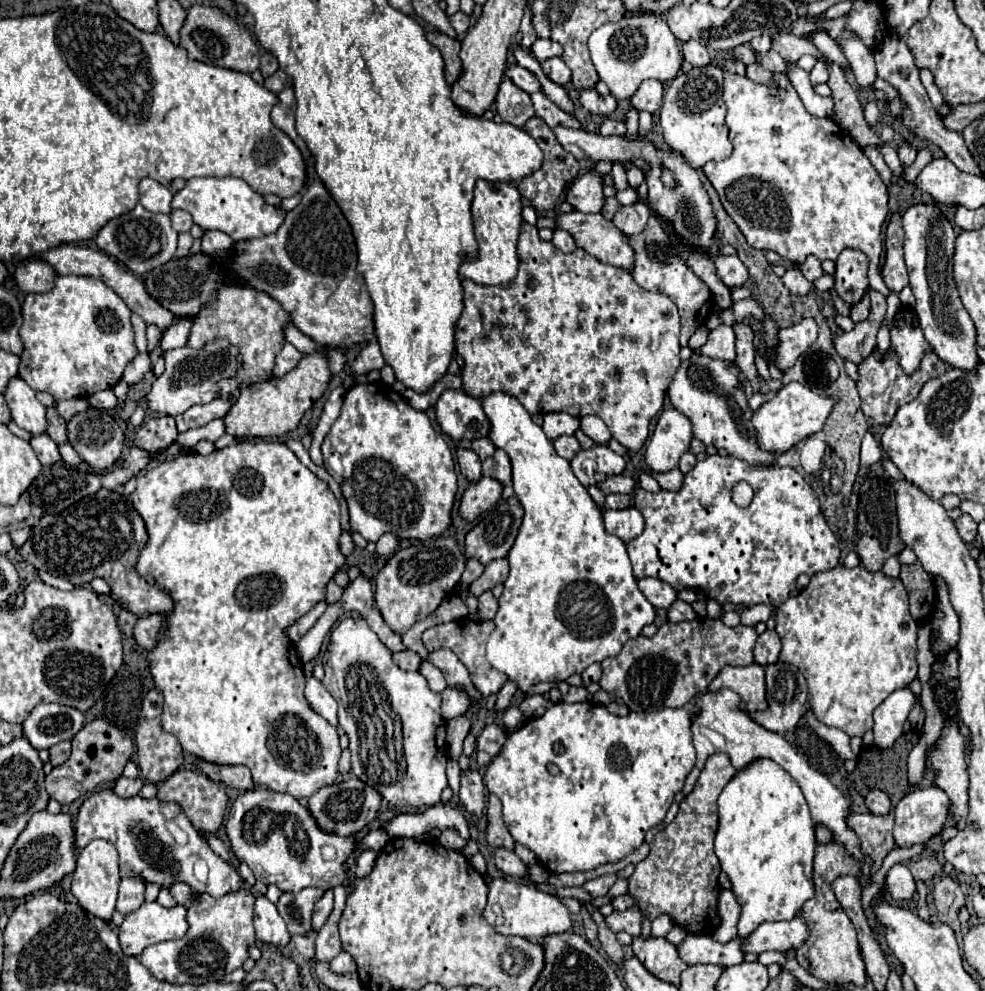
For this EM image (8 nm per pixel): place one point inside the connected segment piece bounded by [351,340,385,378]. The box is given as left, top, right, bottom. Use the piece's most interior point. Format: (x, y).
(370, 358)

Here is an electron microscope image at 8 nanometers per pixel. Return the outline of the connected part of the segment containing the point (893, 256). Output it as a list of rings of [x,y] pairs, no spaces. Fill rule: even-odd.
[[[891,214],[891,220],[885,230],[885,264],[881,268],[881,276],[889,290],[899,292],[909,284],[907,268],[903,262],[903,228],[901,214]]]

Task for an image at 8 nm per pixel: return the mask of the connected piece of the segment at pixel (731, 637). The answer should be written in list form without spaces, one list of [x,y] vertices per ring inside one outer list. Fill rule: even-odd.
[[[701,618],[701,620],[693,620],[693,622],[667,622],[663,624],[657,634],[653,638],[645,638],[645,636],[637,636],[625,642],[623,650],[619,656],[615,658],[607,658],[601,662],[603,674],[599,680],[599,686],[625,700],[625,704],[633,710],[633,712],[653,712],[653,710],[663,710],[663,708],[683,708],[687,702],[691,702],[697,694],[703,694],[707,690],[707,686],[713,682],[713,678],[717,676],[717,672],[725,666],[747,666],[753,664],[753,646],[757,640],[757,632],[755,626],[735,626],[729,628],[725,626],[721,620],[711,620],[711,618]]]

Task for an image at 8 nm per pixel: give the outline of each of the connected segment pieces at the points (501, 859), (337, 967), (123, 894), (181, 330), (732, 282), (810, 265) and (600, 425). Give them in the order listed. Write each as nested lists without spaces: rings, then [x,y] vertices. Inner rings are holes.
[[[495,848],[493,860],[495,860],[495,866],[501,872],[505,872],[505,874],[517,878],[517,880],[525,878],[525,874],[527,874],[527,866],[519,860],[519,856],[515,852],[509,852],[505,848]]]
[[[341,952],[337,958],[333,958],[331,960],[331,970],[333,972],[341,972],[341,974],[345,974],[345,972],[357,972],[357,964],[355,964],[355,960],[353,960],[353,956],[349,954],[349,952]]]
[[[121,880],[119,884],[119,898],[117,898],[117,910],[127,916],[135,912],[143,904],[145,894],[145,882],[143,880]]]
[[[183,318],[179,324],[171,324],[171,326],[165,330],[163,340],[161,340],[161,348],[163,348],[163,352],[165,352],[165,350],[179,348],[179,346],[187,344],[187,338],[189,338],[189,328],[191,328],[189,318]]]
[[[723,254],[715,256],[715,268],[717,268],[717,276],[723,280],[727,288],[743,286],[749,278],[745,264],[737,256],[723,256]]]
[[[809,256],[809,258],[801,264],[801,272],[803,272],[803,276],[805,276],[809,282],[813,282],[813,280],[817,280],[817,278],[823,276],[821,262],[819,262],[815,256]]]
[[[583,416],[581,418],[581,430],[589,438],[593,438],[597,444],[607,444],[611,440],[611,434],[609,434],[605,422],[601,418],[597,418],[597,416]]]

